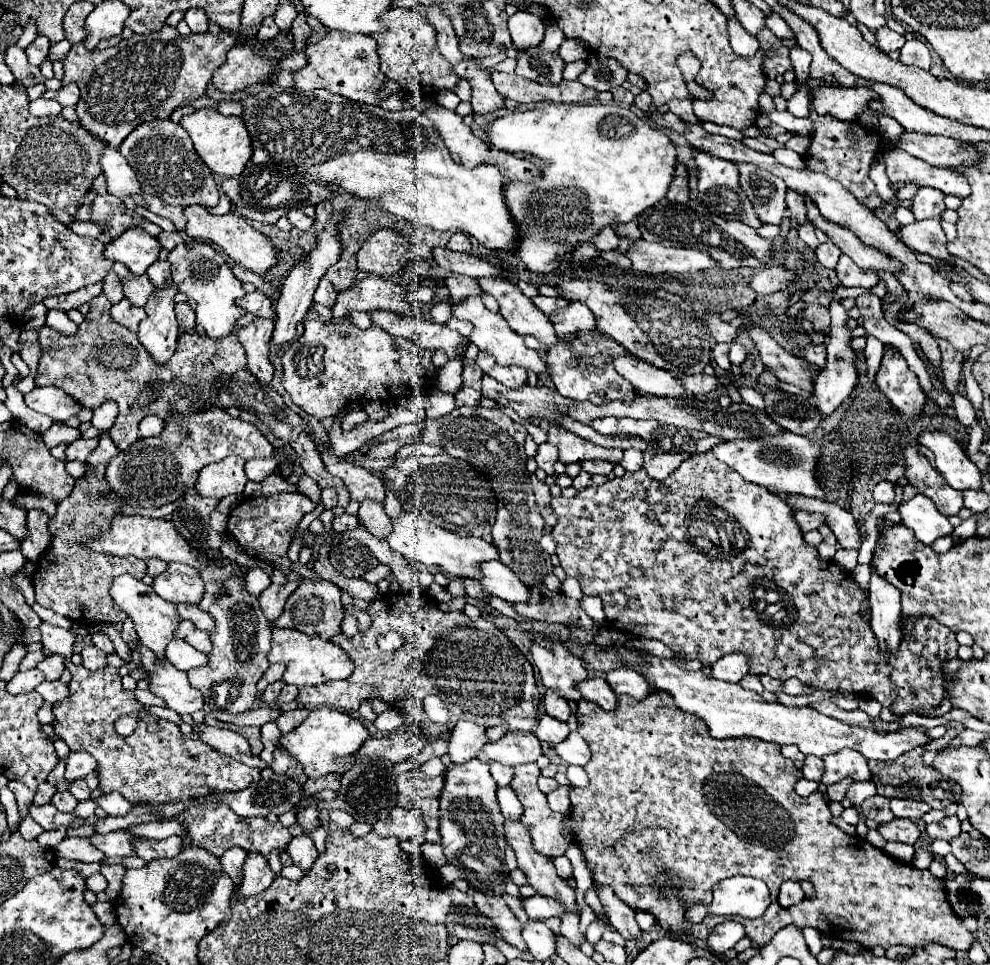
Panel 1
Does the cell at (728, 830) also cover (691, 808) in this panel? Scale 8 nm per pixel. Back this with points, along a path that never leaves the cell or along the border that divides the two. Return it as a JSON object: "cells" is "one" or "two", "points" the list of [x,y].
{"cells":"one","points":[[708,820]]}

